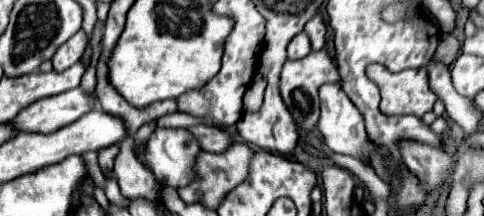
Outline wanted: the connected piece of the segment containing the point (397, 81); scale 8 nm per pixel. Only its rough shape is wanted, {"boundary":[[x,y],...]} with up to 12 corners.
{"boundary":[[425,69],[387,73],[367,77],[381,89],[385,115],[423,117],[437,95]]}

